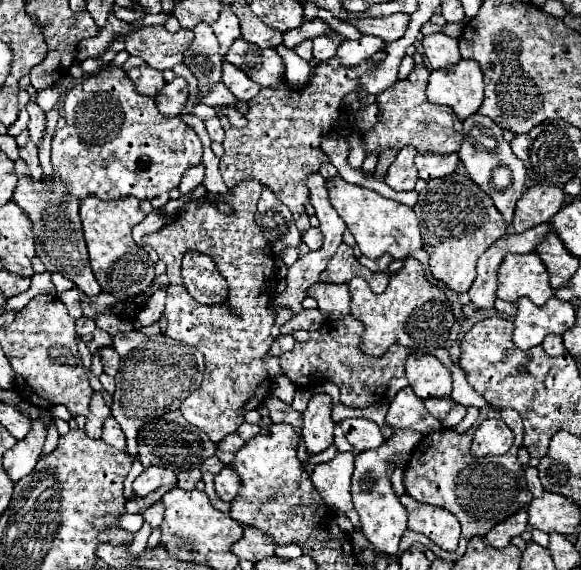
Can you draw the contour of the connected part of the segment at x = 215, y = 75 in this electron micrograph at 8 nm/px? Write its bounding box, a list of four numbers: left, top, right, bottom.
[184,23,222,105]

